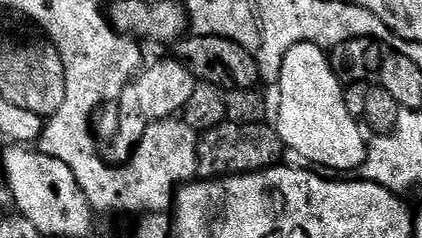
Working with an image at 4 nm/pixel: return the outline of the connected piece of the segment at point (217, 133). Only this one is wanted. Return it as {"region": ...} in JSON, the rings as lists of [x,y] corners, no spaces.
{"region":[[[230,123],[205,131],[199,136],[198,175],[204,181],[219,181],[254,171],[266,171],[281,162],[285,151],[280,134],[264,123]]]}

